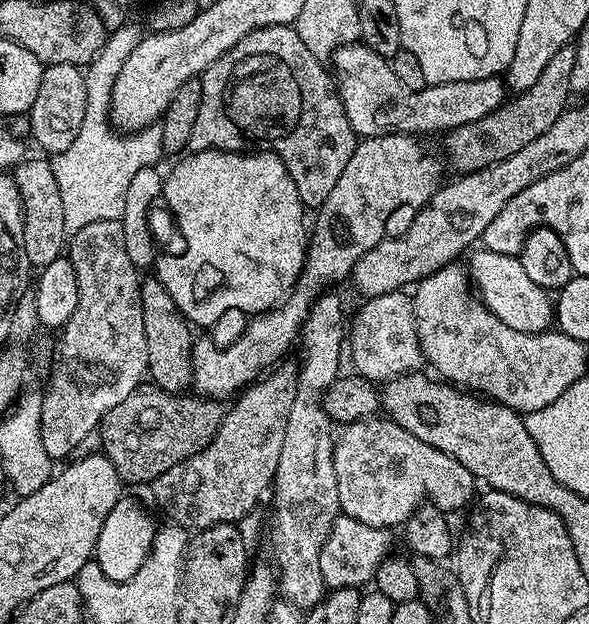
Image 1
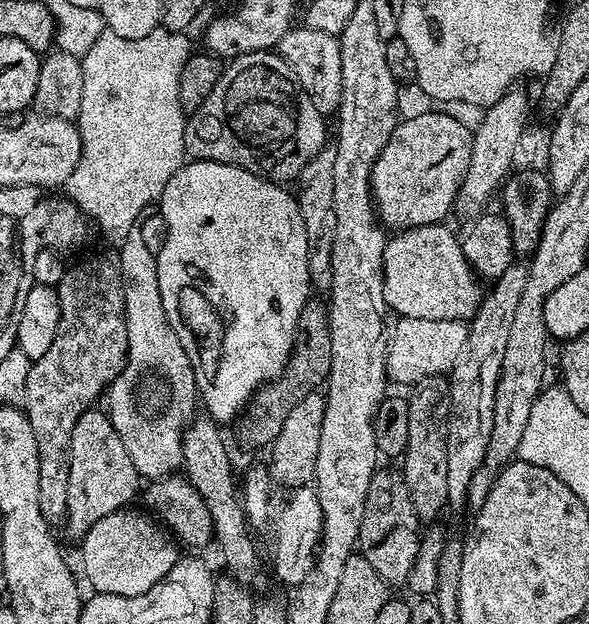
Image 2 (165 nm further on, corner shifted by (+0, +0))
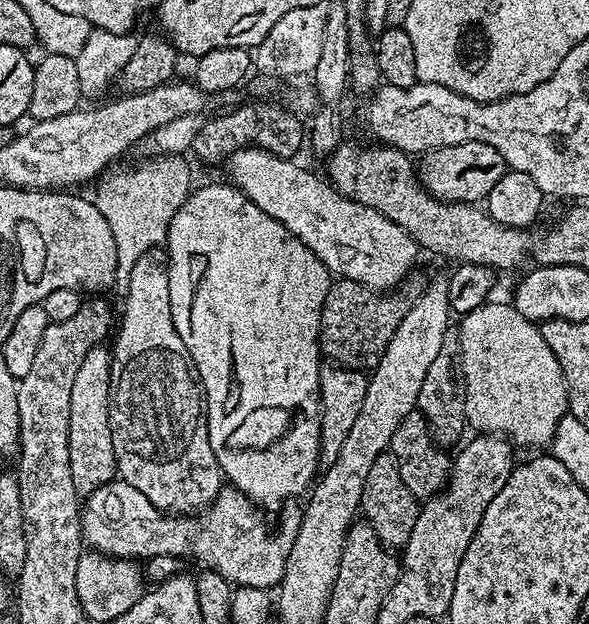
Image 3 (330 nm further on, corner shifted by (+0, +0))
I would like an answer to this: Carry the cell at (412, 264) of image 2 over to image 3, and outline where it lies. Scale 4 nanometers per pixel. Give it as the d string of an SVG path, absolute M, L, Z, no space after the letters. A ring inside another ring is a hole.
M240 148L227 157L228 176L232 187L240 189L270 218L282 222L282 226L294 238L301 240L322 263L328 267L333 277L353 280L373 290L391 290L413 271L418 253L416 239L402 226L398 226L386 218L378 210L362 206L349 200L341 192L336 191L325 179L319 180L312 172L307 172L295 159L287 156L276 156L261 148Z

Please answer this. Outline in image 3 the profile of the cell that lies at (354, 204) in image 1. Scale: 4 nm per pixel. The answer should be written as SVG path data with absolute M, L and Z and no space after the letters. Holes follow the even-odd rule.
M458 142L458 146L442 146L423 153L418 160L418 175L426 191L439 200L458 204L476 204L494 190L494 182L503 176L506 165L502 154L486 142Z

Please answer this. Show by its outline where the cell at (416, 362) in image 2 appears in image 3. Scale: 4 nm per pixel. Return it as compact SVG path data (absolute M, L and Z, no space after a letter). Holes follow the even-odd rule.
M492 303L480 304L462 318L461 324L464 325L460 328L458 343L462 349L462 375L467 395L475 398L488 396L491 392L504 392L504 400L508 403L504 412L508 416L488 416L484 420L485 426L493 428L496 431L493 433L507 438L513 445L551 445L558 430L558 422L563 416L569 415L568 383L564 381L562 366L558 358L554 358L550 346L546 346L546 340L542 338L539 327L533 321L522 318L522 314L518 314L518 310L511 303Z

